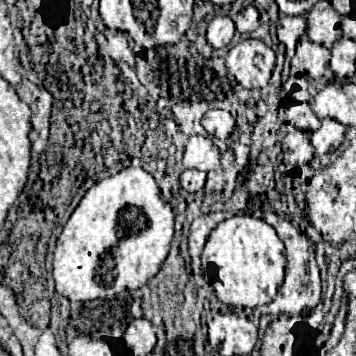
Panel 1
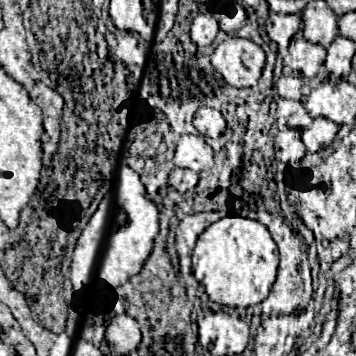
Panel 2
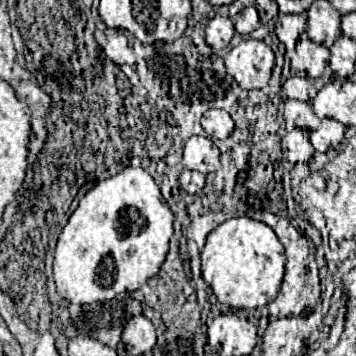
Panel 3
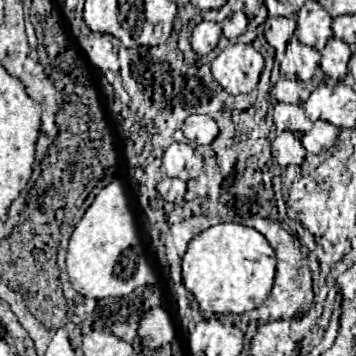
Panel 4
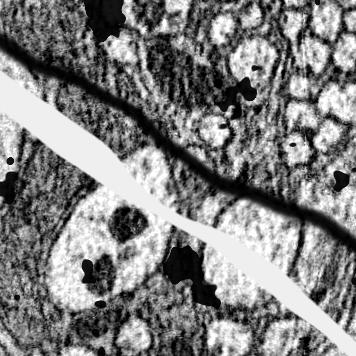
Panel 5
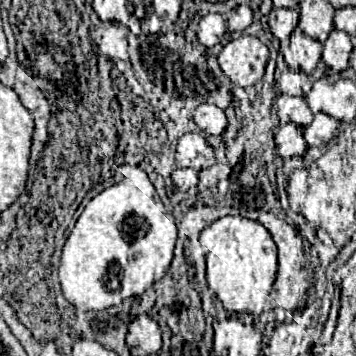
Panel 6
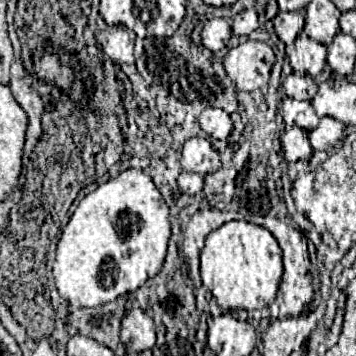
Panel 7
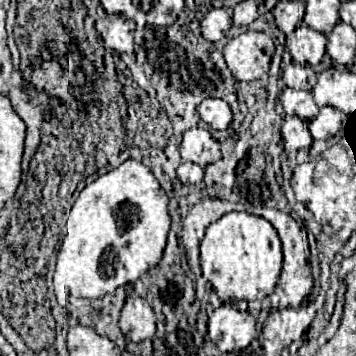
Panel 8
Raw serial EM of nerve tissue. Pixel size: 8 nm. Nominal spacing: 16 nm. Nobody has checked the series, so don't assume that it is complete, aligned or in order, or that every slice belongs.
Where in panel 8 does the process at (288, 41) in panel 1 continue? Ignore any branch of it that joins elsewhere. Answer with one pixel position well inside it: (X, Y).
(289, 15)

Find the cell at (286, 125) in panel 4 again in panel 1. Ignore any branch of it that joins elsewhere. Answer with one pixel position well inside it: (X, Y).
(299, 115)

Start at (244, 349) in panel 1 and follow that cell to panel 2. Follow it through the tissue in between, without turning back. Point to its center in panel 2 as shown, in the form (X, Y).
(222, 335)

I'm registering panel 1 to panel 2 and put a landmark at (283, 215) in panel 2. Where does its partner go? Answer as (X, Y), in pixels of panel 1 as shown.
(290, 216)

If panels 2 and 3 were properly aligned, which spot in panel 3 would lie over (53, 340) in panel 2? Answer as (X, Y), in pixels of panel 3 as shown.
(38, 338)

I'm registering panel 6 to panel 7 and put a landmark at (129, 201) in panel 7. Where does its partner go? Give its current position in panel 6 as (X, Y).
(135, 205)

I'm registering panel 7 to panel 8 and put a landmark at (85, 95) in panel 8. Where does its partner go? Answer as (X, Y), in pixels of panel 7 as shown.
(85, 105)

